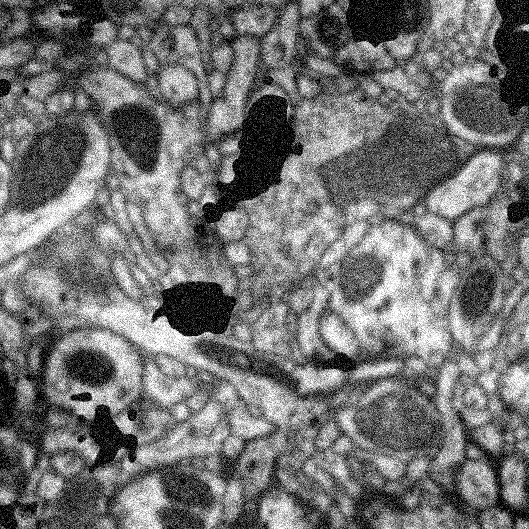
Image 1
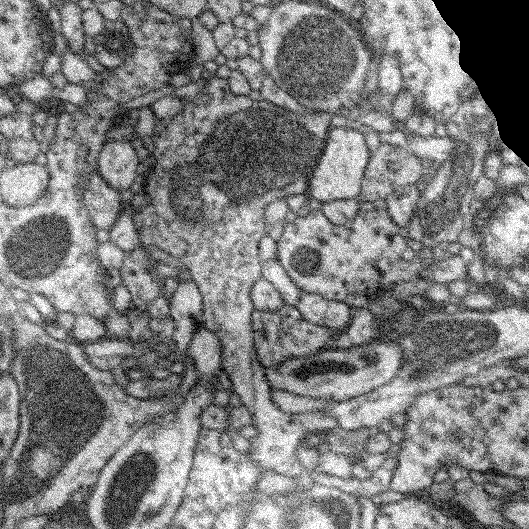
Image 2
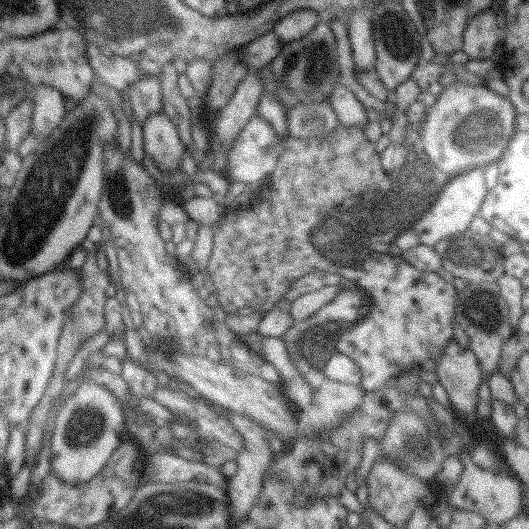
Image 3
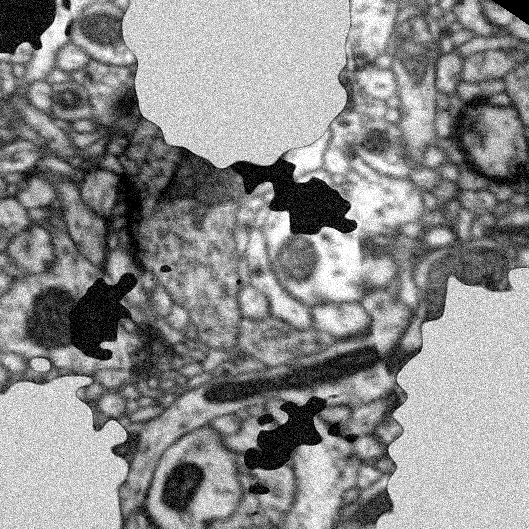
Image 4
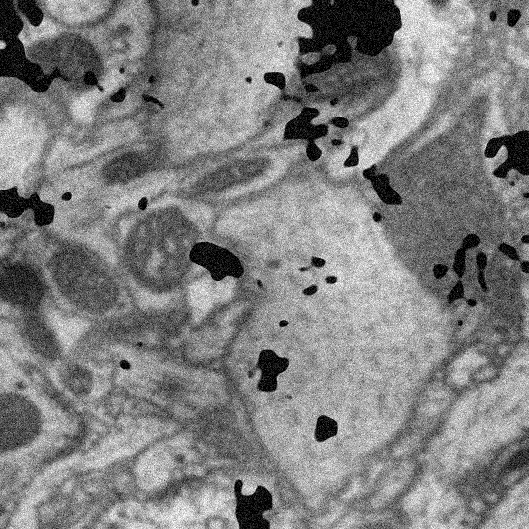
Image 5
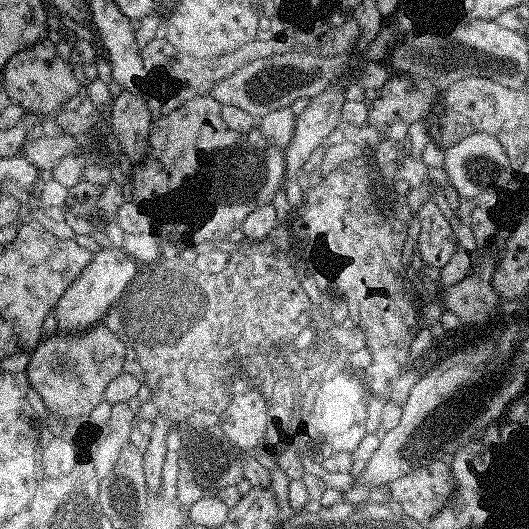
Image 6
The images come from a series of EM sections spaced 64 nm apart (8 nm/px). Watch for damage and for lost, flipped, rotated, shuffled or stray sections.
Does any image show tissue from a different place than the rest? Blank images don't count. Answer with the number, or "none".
5

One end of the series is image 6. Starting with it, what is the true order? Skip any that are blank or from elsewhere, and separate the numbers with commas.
6, 3, 1, 4, 2

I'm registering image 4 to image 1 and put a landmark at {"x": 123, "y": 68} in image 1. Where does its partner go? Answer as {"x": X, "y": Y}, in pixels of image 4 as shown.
{"x": 1, "y": 292}

